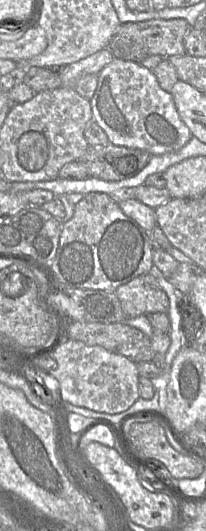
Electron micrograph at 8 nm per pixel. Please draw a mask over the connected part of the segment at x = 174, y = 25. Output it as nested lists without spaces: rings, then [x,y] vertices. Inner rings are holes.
[[[182,18],[123,23],[111,38],[107,48],[115,58],[137,63],[141,63],[142,60],[152,55],[162,57],[183,56],[186,54],[183,45],[184,37],[190,29],[189,23]]]

